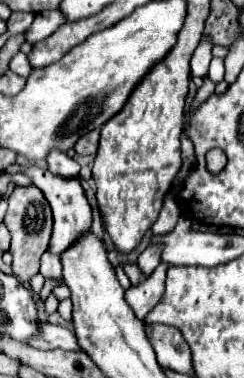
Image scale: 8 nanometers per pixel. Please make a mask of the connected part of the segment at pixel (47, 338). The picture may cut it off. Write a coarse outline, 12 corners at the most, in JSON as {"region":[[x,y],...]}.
{"region":[[40,321],[40,335],[26,341],[36,349],[80,351],[74,331]]}

